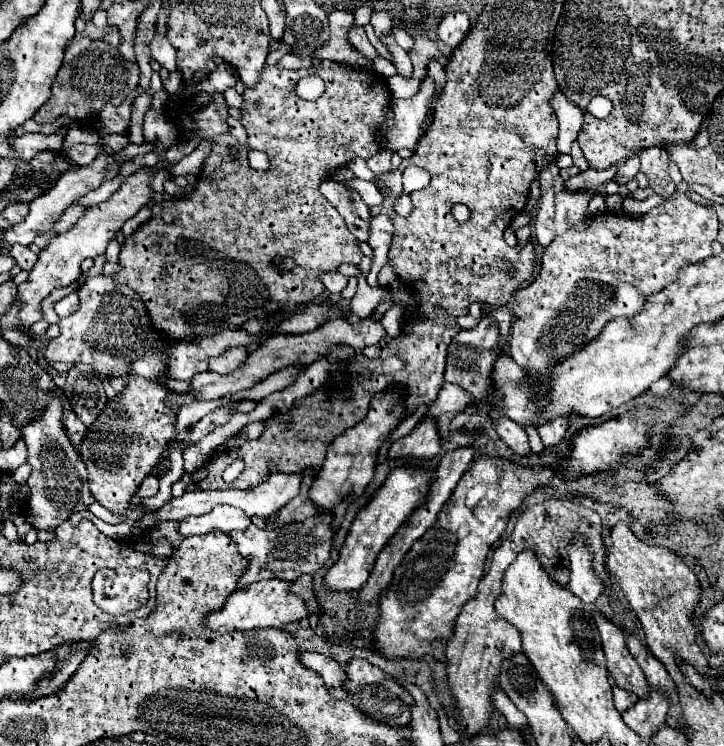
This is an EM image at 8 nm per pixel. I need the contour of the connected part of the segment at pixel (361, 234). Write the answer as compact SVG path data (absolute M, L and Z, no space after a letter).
M331 178L323 180L319 190L329 200L329 204L341 214L341 218L345 220L347 228L355 234L355 238L365 242L369 238L371 214L369 214L369 206L359 198L359 194L347 190L345 186L341 186Z

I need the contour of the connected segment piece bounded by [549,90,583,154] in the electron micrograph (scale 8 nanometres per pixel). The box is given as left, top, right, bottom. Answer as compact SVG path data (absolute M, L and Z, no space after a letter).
M557 90L549 102L559 120L557 150L559 154L569 154L571 142L577 140L577 134L583 126L583 110L579 110L579 106L575 106L573 102L569 102L561 90Z

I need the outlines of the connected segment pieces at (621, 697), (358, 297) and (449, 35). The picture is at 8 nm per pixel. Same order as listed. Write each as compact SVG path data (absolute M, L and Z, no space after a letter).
M615 686L615 688L613 688L613 698L615 698L615 706L617 706L621 712L625 712L625 710L627 710L627 708L631 708L631 706L635 706L635 702L639 700L639 698L637 698L637 694L627 692L627 690L619 688L619 686Z
M359 272L357 276L357 292L349 304L347 314L353 314L357 318L371 318L377 312L377 306L381 302L393 302L393 294L383 288L371 288L365 280L365 276Z
M451 12L445 14L437 26L437 34L439 38L449 46L449 48L457 48L463 38L469 32L469 16L465 12Z

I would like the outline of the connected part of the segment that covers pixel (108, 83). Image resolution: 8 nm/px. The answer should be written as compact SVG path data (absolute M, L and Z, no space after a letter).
M77 32L65 46L63 66L55 76L51 96L33 114L33 120L37 124L47 124L67 116L71 122L83 122L91 114L99 114L105 108L105 102L119 106L137 86L139 66L135 62L125 60L121 52L115 46L109 46L105 40L93 40L85 32Z

